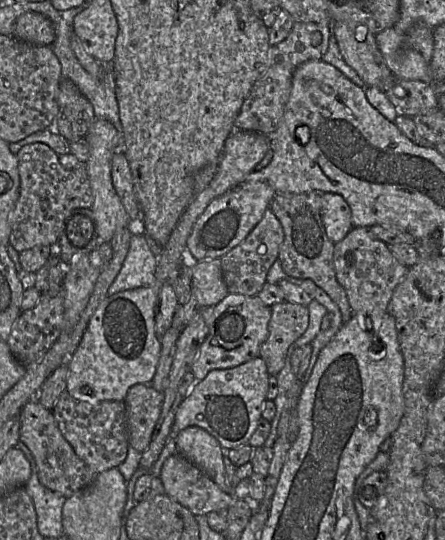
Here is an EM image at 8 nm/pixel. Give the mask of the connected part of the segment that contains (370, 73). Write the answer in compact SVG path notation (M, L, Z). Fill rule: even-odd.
M332 22L335 38L344 61L353 68L362 81L365 87L378 87L382 90L387 80L394 76L387 67L383 55L380 52L376 43L376 34L368 30L363 40L358 40L355 35L357 25L362 25L356 22Z

